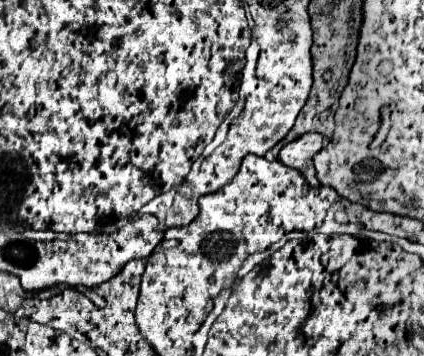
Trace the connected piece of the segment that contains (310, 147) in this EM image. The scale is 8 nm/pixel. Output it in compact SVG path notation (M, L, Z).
M305 134L291 144L283 146L277 160L289 168L295 168L301 172L301 176L307 180L309 186L319 186L319 180L315 176L313 168L313 156L323 148L323 136L321 134Z

